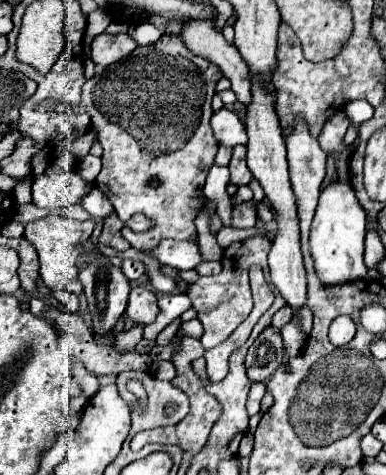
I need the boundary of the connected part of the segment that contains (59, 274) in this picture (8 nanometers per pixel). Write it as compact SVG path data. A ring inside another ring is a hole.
M48 215L44 219L36 219L26 225L24 237L36 247L38 259L40 259L40 277L46 287L50 289L66 289L76 295L82 293L82 285L78 279L78 271L90 261L90 257L84 257L82 245L90 239L94 231L94 221L74 221L62 215Z

